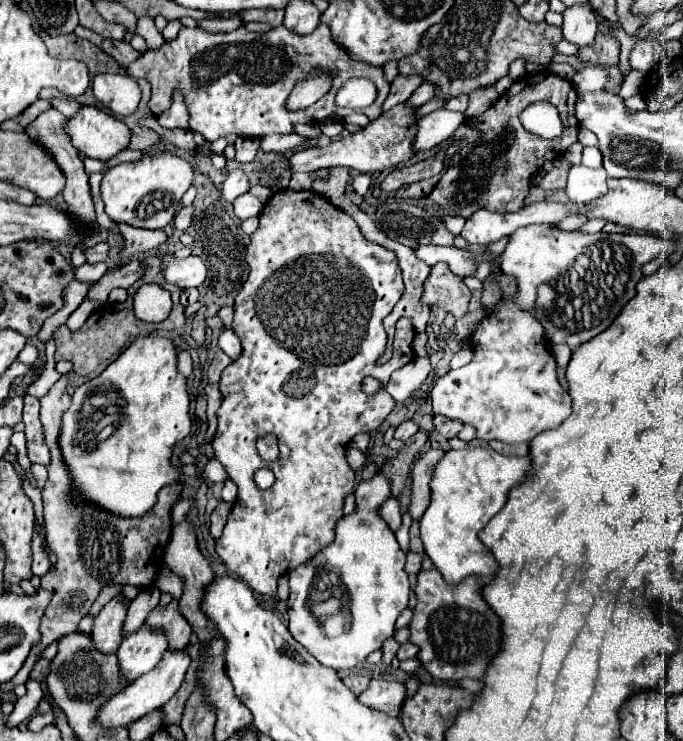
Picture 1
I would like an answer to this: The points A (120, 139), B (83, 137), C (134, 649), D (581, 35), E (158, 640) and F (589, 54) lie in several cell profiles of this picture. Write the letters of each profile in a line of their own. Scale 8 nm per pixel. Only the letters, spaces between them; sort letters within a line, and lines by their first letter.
A B
C E
D
F

